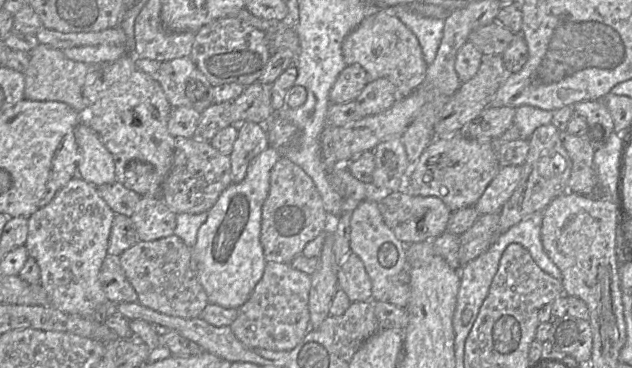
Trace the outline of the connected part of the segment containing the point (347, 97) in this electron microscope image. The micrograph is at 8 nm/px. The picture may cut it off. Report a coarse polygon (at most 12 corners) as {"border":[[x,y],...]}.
{"border":[[359,64],[347,65],[330,90],[331,103],[355,100],[368,83]]}

